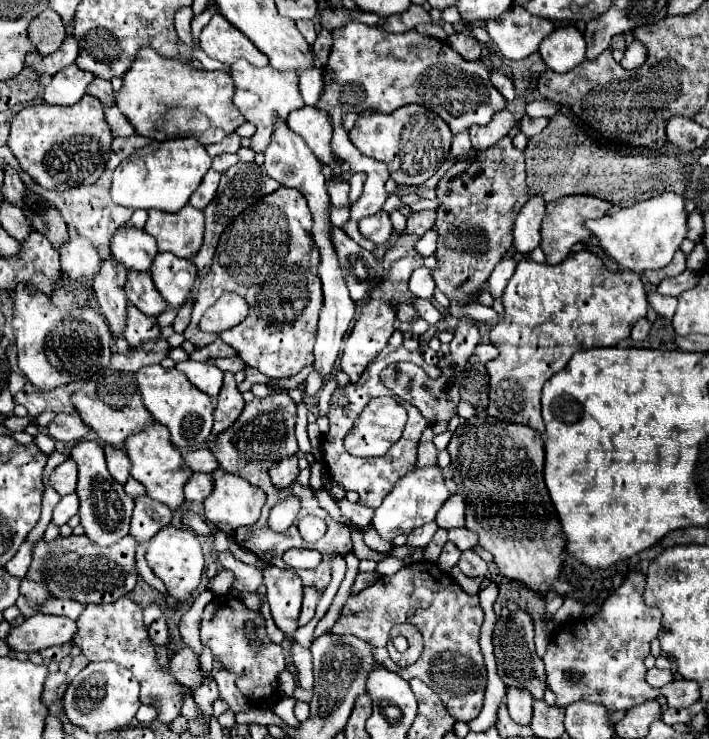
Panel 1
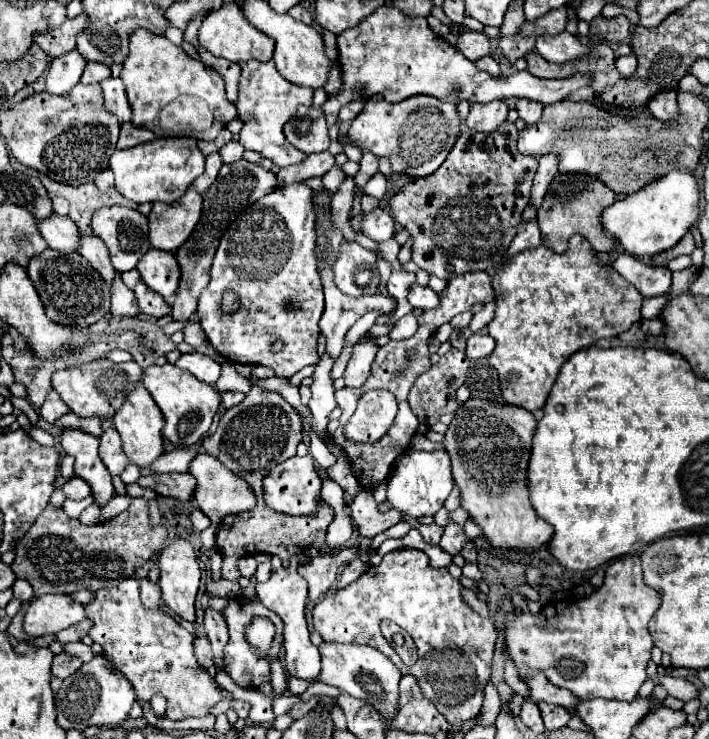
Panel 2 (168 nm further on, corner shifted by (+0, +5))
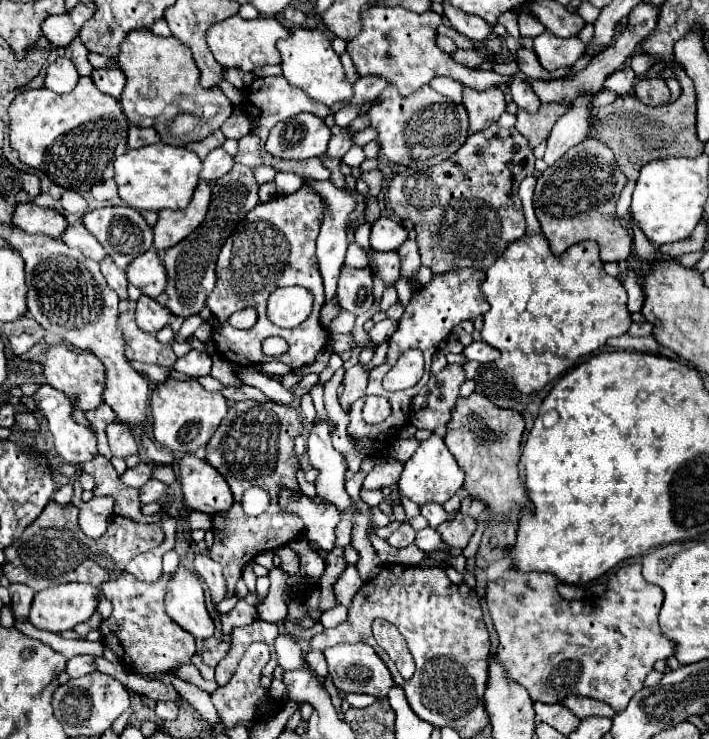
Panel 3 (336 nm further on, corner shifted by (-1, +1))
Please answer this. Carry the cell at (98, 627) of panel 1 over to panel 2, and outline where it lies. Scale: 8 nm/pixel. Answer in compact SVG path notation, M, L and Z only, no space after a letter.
M135 577L123 579L117 587L99 589L95 601L85 605L87 617L93 621L89 631L91 639L103 647L103 653L115 667L133 683L137 695L149 701L155 693L167 697L169 719L205 717L211 707L225 697L221 689L211 681L209 673L195 669L193 635L185 631L171 615L163 613L161 605L147 611L139 599L139 585Z

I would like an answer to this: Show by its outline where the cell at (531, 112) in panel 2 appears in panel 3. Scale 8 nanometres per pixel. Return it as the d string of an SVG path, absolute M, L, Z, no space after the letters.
M512 77L512 83L510 83L510 93L512 93L512 99L514 103L528 111L528 113L534 113L534 109L540 105L538 97L534 95L534 91L520 79L520 77Z

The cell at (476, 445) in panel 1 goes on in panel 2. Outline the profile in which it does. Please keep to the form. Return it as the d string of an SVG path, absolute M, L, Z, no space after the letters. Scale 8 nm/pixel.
M469 399L467 403L463 403L457 411L453 421L449 423L449 429L445 433L445 449L451 455L451 471L453 471L453 479L455 485L461 491L461 507L483 527L485 537L489 539L491 545L495 547L503 547L503 549L519 549L519 551L533 551L541 545L545 545L551 535L553 529L551 525L547 525L547 521L543 521L531 501L529 501L529 491L527 491L527 461L531 455L531 439L535 433L537 421L535 417L523 409L523 407L515 407L515 405L501 405L501 403L493 403L493 401L483 401L483 399Z

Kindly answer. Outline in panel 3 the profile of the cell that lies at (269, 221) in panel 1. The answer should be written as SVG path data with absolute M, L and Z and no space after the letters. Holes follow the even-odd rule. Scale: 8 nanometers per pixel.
M302 185L292 195L278 195L268 203L258 203L228 237L216 263L216 287L206 301L206 307L214 315L212 339L224 359L238 365L260 365L264 361L270 361L270 357L260 351L262 341L270 335L280 335L288 341L290 349L288 353L276 357L278 361L286 363L290 369L300 369L314 363L316 355L328 341L328 331L318 321L318 313L324 305L324 285L320 281L318 261L314 255L320 223L322 199L308 185ZM286 285L302 285L314 295L314 309L310 313L310 319L306 319L294 329L276 327L266 317L266 299L278 287ZM246 307L254 307L258 311L258 323L246 331L230 327L230 315Z

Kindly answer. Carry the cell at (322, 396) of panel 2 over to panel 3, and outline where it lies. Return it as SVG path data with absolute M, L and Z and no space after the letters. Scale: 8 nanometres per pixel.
M328 419L316 421L312 425L306 443L308 443L310 463L320 471L320 477L316 481L318 497L336 505L338 511L346 511L352 503L350 495L344 491L348 465L344 457L332 447Z

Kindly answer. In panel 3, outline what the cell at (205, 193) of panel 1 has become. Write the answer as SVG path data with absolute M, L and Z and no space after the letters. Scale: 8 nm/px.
M218 147L218 149L210 151L208 157L204 159L204 169L200 171L200 179L202 181L216 181L222 175L226 175L232 169L232 165L234 165L232 157L222 147Z

